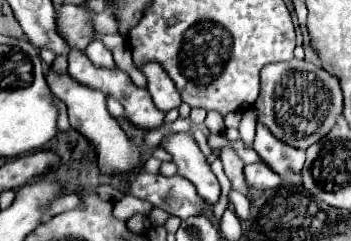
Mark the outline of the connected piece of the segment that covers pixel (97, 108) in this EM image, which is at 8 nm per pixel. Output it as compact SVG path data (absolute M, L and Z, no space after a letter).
M53 66L47 70L47 84L53 90L53 94L67 104L71 126L77 132L81 132L87 138L87 142L91 144L91 148L95 150L99 172L103 176L129 174L129 172L135 172L137 170L137 166L141 164L141 152L139 152L137 146L131 144L131 140L127 138L127 134L121 130L119 122L109 114L105 94L101 94L99 90L93 90L93 88L89 88L85 84L79 84L67 72L57 74L53 70Z

